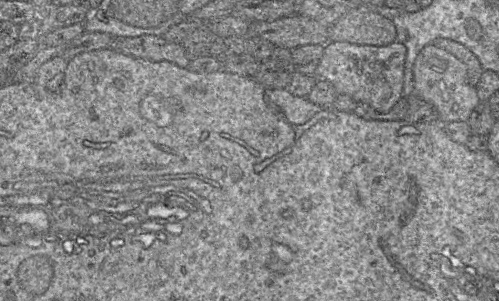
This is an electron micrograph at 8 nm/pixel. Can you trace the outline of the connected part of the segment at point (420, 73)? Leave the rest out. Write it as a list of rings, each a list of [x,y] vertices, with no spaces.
[[[432,43],[418,53],[412,71],[413,94],[435,107],[441,124],[467,122],[471,112],[480,103],[476,87],[468,82],[466,65],[453,54]]]

